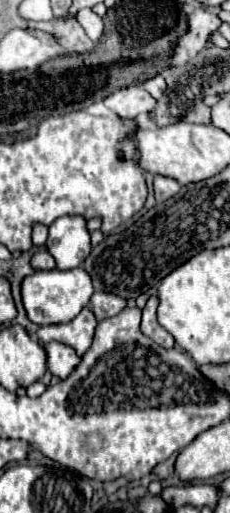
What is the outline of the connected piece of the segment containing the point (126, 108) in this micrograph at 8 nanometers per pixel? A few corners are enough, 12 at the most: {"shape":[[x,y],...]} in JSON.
{"shape":[[141,86],[121,88],[103,104],[121,118],[137,118],[155,108]]}

